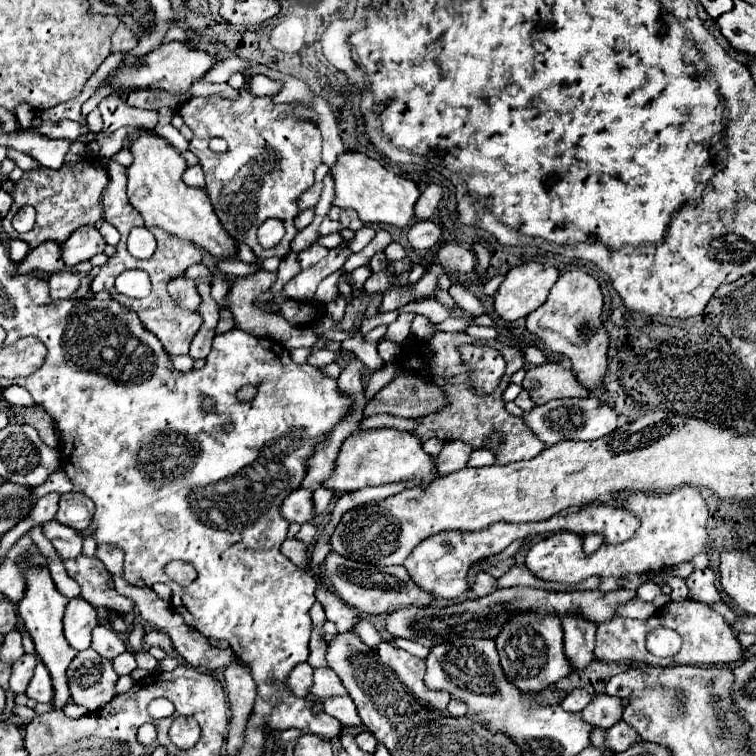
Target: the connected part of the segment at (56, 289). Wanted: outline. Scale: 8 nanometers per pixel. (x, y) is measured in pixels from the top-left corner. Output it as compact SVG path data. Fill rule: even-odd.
M62 269L48 277L48 285L50 285L52 299L66 299L66 297L72 297L72 293L80 287L80 275L68 269Z

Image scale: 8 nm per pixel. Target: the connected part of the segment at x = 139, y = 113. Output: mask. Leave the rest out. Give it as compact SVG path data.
M108 95L106 99L100 101L98 105L102 119L104 119L104 133L110 135L116 129L130 125L130 127L148 127L154 129L158 123L158 113L156 111L144 111L144 109L134 109L126 105L120 97Z

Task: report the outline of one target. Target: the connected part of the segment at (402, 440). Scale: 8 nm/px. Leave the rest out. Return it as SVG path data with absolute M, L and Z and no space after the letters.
M368 429L368 431L358 431L356 435L348 437L342 443L340 455L336 457L336 471L322 485L346 493L372 485L398 483L398 481L414 481L418 485L428 485L436 477L434 471L436 471L434 459L426 455L422 443L408 431Z

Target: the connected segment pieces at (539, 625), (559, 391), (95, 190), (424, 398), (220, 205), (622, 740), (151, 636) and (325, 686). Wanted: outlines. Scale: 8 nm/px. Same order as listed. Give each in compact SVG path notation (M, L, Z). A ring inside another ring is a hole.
M534 613L514 615L496 637L496 647L500 653L500 665L504 669L504 675L508 675L508 681L524 693L540 693L572 671L562 649L560 619L554 615L548 615L542 621Z
M544 363L526 371L522 387L528 389L530 399L536 405L542 405L550 399L564 397L588 397L590 391L578 383L570 369L558 369L560 363Z
M86 155L78 165L62 165L60 169L36 167L24 171L22 179L12 189L10 213L2 219L2 227L10 237L24 239L30 249L36 249L44 241L64 243L82 225L96 225L102 219L102 191L108 185L108 171L98 157ZM22 205L32 205L36 209L36 225L28 233L16 233L12 227L12 217Z
M400 373L380 389L374 399L364 407L364 417L372 417L378 413L398 415L398 417L422 417L434 413L446 403L446 395L442 395L436 387L424 385L424 381L412 373Z
M238 95L238 99L192 97L182 103L180 115L194 133L190 151L200 159L206 173L206 191L224 229L238 243L250 245L260 261L272 255L284 257L298 233L294 227L296 197L314 185L314 171L322 163L322 135L316 123L294 117L290 103L274 103L272 97L258 95ZM284 111L286 117L278 117ZM212 137L226 139L228 151L210 151L208 141ZM266 219L280 219L286 227L286 235L272 249L262 249L256 239L256 231Z
M620 721L618 725L614 725L612 729L606 729L606 735L608 735L608 739L606 739L606 747L610 749L610 751L624 751L624 749L628 749L634 741L632 741L632 735L638 735L630 725L626 725L624 721Z
M156 629L150 631L150 633L146 633L144 643L146 643L146 647L160 647L160 649L164 649L164 651L168 651L168 655L174 653L172 641L168 639L168 635L162 633L162 631L156 631Z
M322 667L314 671L314 685L312 685L312 693L316 697L334 697L334 695L348 695L348 691L344 689L340 677L330 669L330 667Z

